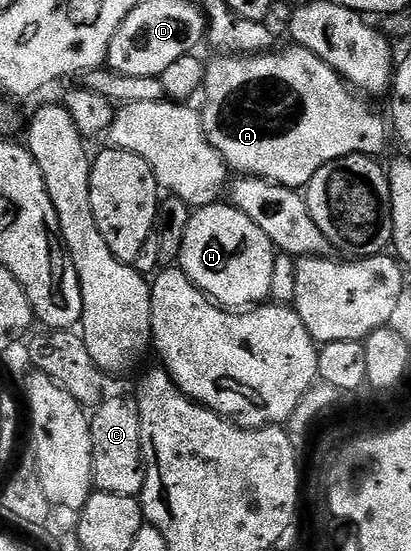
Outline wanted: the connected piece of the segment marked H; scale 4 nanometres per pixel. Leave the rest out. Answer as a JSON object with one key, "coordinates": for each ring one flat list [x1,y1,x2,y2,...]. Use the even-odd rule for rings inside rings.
{"coordinates":[[232,203,195,208,184,231,177,264,211,301,231,310,257,307,270,297,276,250,273,243]]}

